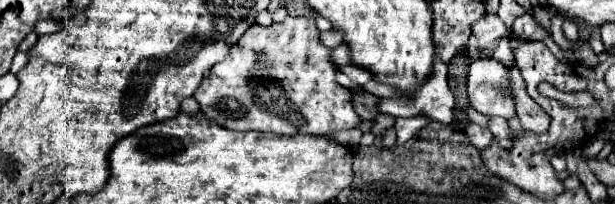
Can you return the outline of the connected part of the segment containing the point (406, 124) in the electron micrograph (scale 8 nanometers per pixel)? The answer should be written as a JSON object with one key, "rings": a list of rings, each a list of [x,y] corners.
{"rings":[[[417,115],[411,119],[397,119],[395,121],[395,131],[397,131],[397,143],[405,143],[407,139],[411,139],[419,129],[423,129],[427,123],[431,123],[431,119],[427,115]]]}

